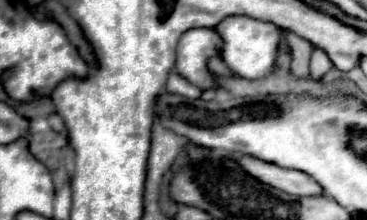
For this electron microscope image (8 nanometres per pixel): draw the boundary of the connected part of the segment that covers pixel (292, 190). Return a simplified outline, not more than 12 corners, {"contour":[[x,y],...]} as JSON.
{"contour":[[254,157],[236,161],[250,177],[290,195],[320,195],[302,171]]}

